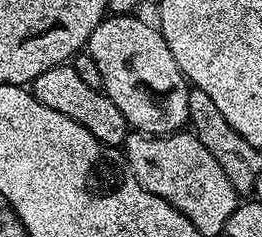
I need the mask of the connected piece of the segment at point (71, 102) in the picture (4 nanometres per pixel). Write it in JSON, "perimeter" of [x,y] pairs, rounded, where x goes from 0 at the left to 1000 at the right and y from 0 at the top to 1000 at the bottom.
{"perimeter":[[[260,266],[210,278],[195,295],[164,295],[164,312],[126,338],[118,384],[130,414],[164,430],[164,447],[183,447],[221,481],[256,481],[271,515],[302,515],[317,549],[332,549],[397,608],[473,612],[477,582],[500,553],[469,481],[454,481],[454,447],[439,447],[439,430],[424,430],[424,414],[397,384],[347,380],[347,363],[321,354],[317,329],[302,329],[302,312],[286,312],[286,295]]]}

